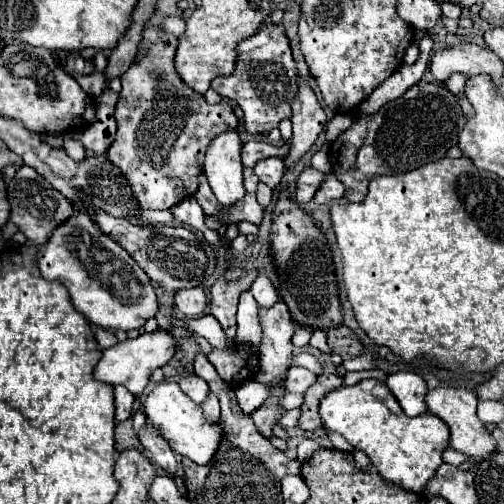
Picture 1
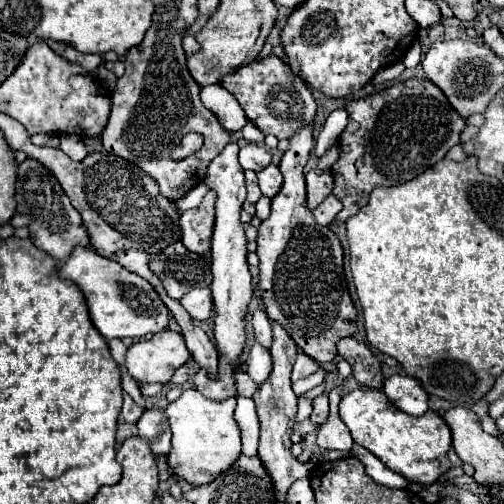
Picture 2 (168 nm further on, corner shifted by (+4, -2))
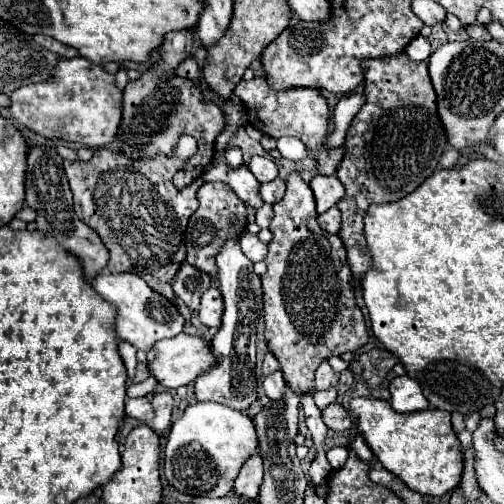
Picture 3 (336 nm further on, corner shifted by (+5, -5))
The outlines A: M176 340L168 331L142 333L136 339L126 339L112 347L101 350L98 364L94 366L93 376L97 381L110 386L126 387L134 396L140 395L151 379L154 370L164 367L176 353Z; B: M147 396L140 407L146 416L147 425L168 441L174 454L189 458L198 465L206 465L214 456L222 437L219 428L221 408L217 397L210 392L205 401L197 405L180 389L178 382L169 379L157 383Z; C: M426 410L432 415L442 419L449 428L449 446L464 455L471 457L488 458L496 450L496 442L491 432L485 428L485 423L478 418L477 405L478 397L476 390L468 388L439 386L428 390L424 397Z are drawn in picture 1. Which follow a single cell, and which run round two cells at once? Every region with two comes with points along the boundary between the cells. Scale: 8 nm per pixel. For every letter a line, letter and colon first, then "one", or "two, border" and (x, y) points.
A: one
B: two, border (201, 405), (202, 415), (210, 422), (218, 423)
C: one

